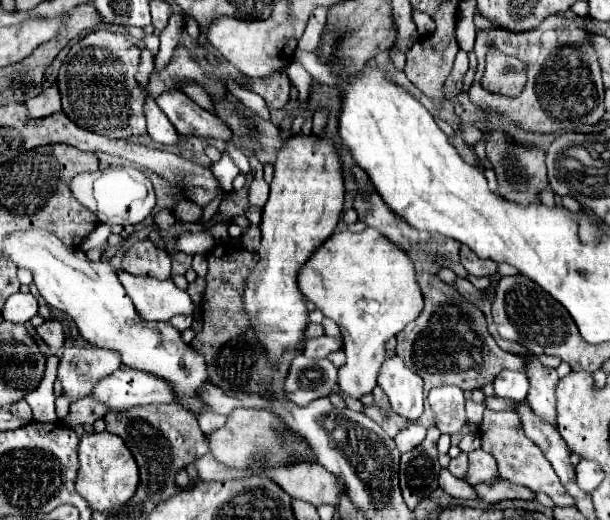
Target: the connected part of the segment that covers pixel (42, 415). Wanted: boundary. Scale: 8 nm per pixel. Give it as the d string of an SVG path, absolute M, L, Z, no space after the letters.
M57 356L47 358L47 370L41 384L27 394L27 402L33 408L33 418L37 422L55 422L55 396L53 396L53 382L57 378Z

